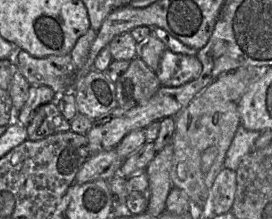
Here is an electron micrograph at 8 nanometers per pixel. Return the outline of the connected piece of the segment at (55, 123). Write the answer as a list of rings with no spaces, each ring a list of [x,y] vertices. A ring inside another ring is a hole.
[[[56,102],[41,105],[26,127],[29,140],[39,141],[49,135],[70,131],[70,122],[60,112]]]

